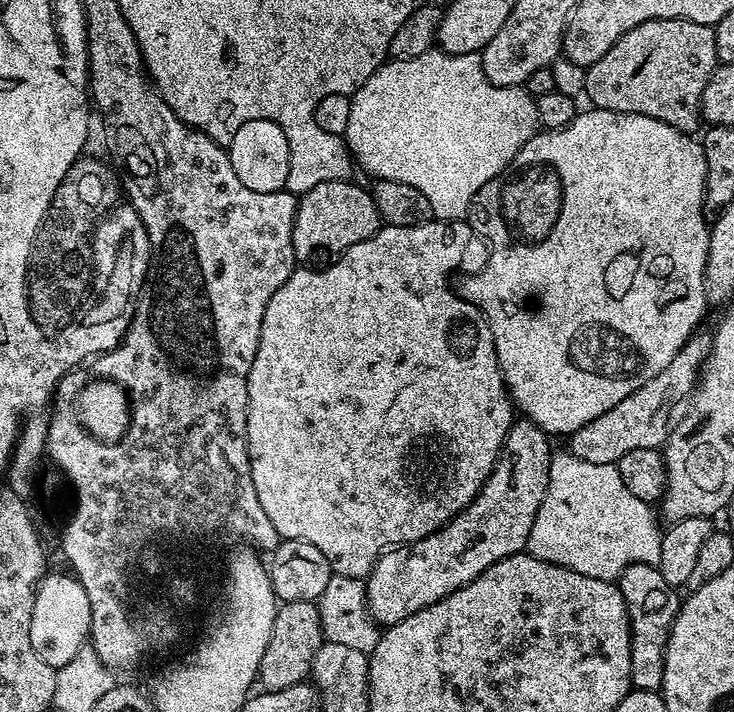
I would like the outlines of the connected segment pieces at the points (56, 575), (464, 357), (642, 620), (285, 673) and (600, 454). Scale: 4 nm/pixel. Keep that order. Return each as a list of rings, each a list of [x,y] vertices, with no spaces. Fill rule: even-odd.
[[[49,571],[40,581],[32,615],[34,650],[42,658],[42,662],[55,669],[66,666],[66,662],[70,662],[70,658],[74,658],[74,654],[78,654],[78,650],[89,643],[92,631],[90,598],[86,598],[86,590],[75,575],[64,572]]]
[[[429,218],[423,224],[381,226],[370,238],[339,253],[335,257],[336,264],[321,272],[311,272],[313,269],[308,266],[297,267],[290,278],[274,290],[274,298],[266,302],[258,350],[248,375],[248,457],[254,490],[258,490],[258,502],[262,502],[266,518],[270,518],[280,537],[318,546],[337,576],[364,580],[376,565],[376,559],[389,548],[407,546],[449,524],[462,509],[470,506],[500,459],[504,439],[514,423],[512,398],[504,385],[496,347],[480,309],[457,293],[456,297],[448,285],[452,271],[475,254],[477,236],[467,219]]]
[[[631,564],[620,576],[620,593],[626,602],[626,610],[630,618],[630,630],[632,641],[630,642],[630,662],[632,663],[632,687],[642,692],[657,691],[662,682],[662,670],[664,669],[664,651],[668,645],[668,639],[672,633],[672,627],[676,621],[676,615],[680,612],[682,596],[677,589],[662,578],[659,567],[655,564]]]
[[[283,601],[274,614],[274,630],[270,630],[270,643],[258,673],[258,684],[265,692],[286,690],[286,686],[305,683],[309,679],[314,654],[325,643],[324,631],[320,625],[320,610],[313,601]]]
[[[694,334],[683,346],[682,350],[646,386],[634,390],[627,398],[622,398],[618,406],[610,406],[606,414],[594,418],[594,422],[586,422],[582,430],[573,432],[570,437],[570,451],[578,458],[586,462],[598,462],[599,464],[616,464],[630,450],[646,450],[647,448],[660,448],[666,436],[664,423],[668,420],[668,411],[679,400],[687,401],[693,395],[697,387],[700,374],[704,366],[704,360],[708,357],[710,340],[707,335]]]

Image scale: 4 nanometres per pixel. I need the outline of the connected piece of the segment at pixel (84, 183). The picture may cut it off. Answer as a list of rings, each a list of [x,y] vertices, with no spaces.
[[[81,155],[80,159],[74,162],[74,166],[70,166],[58,190],[54,190],[54,198],[50,198],[50,206],[38,226],[38,234],[34,238],[34,246],[28,263],[28,309],[36,325],[49,338],[66,327],[79,310],[85,297],[89,295],[93,272],[93,232],[100,218],[111,212],[122,200],[122,180],[114,171],[113,165],[103,164],[102,161],[95,160],[94,157],[88,155]]]

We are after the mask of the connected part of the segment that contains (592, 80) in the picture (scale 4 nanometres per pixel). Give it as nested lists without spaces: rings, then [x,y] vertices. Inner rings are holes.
[[[651,20],[622,34],[622,38],[618,38],[618,42],[614,42],[614,46],[610,46],[610,50],[598,58],[598,62],[591,64],[587,69],[584,88],[592,99],[591,103],[597,108],[649,116],[666,122],[680,132],[692,134],[702,124],[700,99],[709,76],[717,67],[715,27],[689,20]]]

